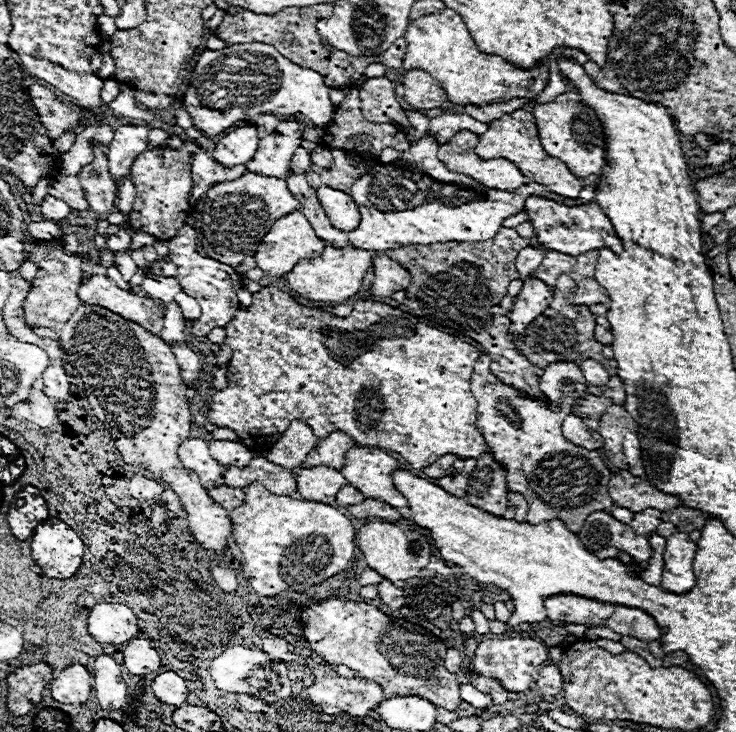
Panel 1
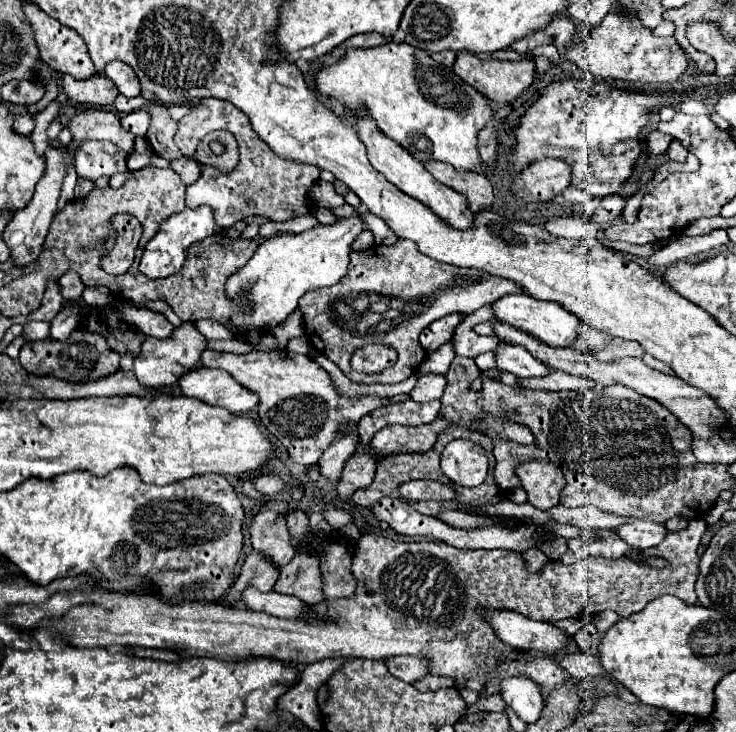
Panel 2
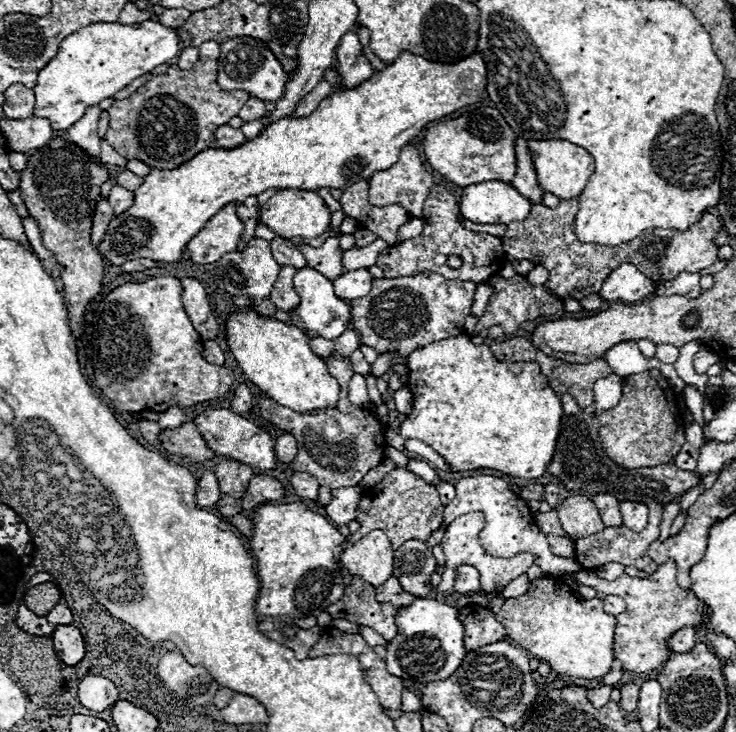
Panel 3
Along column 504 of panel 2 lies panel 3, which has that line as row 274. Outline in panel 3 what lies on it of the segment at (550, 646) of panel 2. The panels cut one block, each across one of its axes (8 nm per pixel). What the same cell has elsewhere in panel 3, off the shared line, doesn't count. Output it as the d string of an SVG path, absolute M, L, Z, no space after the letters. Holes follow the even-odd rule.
M634 264L618 266L606 280L600 290L602 300L622 300L622 302L636 302L644 296L652 294L656 284L646 278Z

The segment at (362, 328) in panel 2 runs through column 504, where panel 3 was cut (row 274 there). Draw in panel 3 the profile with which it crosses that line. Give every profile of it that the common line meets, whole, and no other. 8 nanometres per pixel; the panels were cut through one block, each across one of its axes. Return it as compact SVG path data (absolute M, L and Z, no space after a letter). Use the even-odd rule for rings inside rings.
M282 266L280 274L278 274L278 280L276 280L276 284L274 284L272 296L270 296L272 302L274 302L280 310L284 310L284 312L290 312L290 310L298 308L298 304L300 304L300 298L298 298L296 290L294 290L294 284L292 284L294 274L296 274L296 268L292 268L292 266Z

